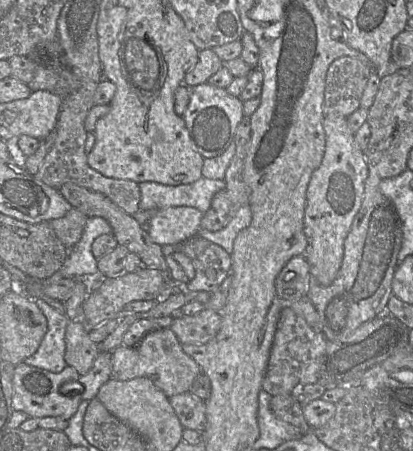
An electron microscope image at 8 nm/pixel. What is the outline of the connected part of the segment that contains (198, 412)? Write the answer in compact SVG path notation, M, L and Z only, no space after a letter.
M188 392L169 397L183 428L203 433L206 429L206 403L199 397Z

